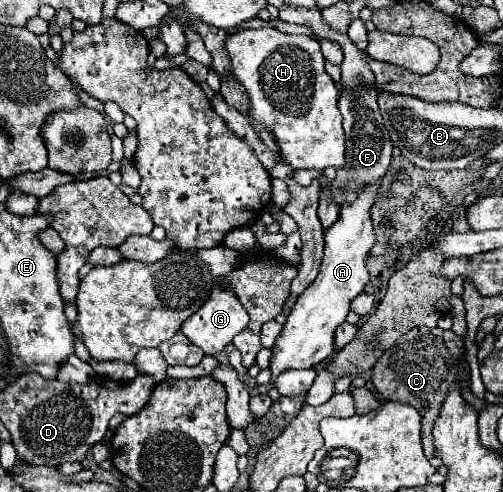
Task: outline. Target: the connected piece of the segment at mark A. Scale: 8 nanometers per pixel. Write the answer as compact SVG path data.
M380 182L366 184L352 204L340 206L338 220L324 232L324 256L316 280L306 288L306 292L294 304L284 330L272 348L272 380L290 368L314 368L324 362L334 352L334 330L346 320L350 312L350 300L356 298L364 286L370 282L366 270L366 258L376 242L374 226L370 218L370 208L380 192Z

